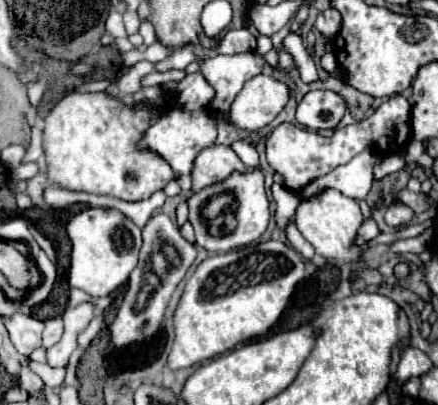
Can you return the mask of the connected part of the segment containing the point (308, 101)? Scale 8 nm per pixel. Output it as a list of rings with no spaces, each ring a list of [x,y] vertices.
[[[309,91],[297,105],[295,119],[307,129],[335,129],[345,115],[345,101],[335,91]]]

